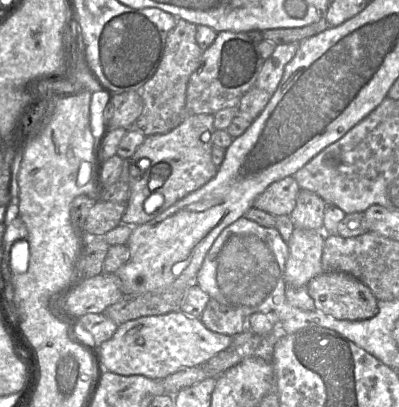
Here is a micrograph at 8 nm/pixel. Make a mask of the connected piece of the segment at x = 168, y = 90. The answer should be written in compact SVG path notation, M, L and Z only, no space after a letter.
M177 19L176 26L168 33L163 58L154 75L140 90L143 108L133 128L146 137L166 134L179 126L188 116L186 109L187 85L191 75L199 68L203 51L196 41L197 25Z

